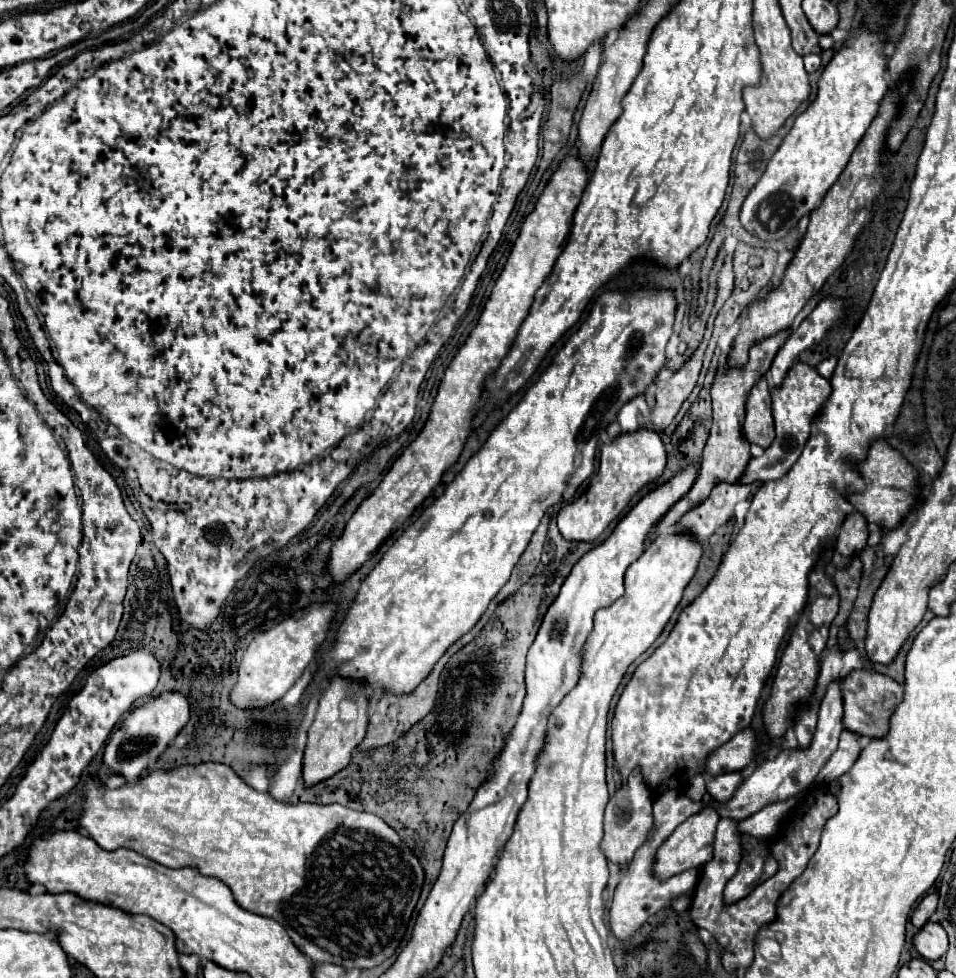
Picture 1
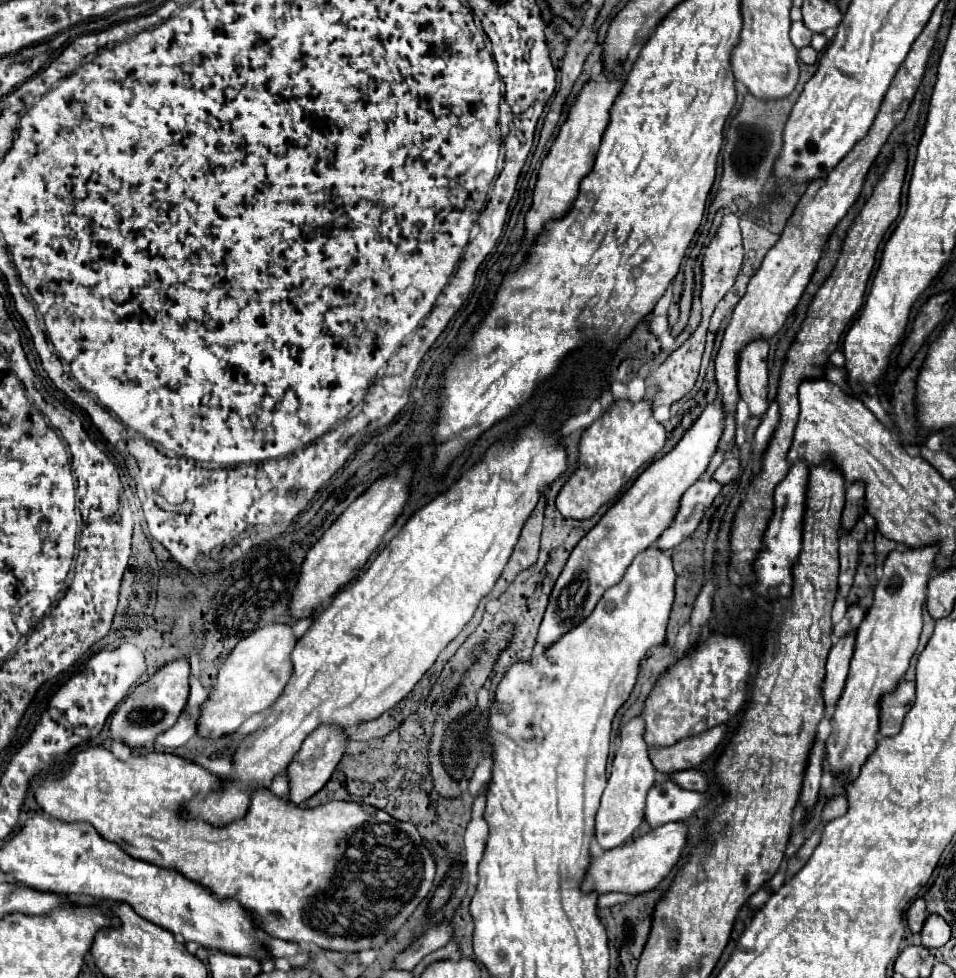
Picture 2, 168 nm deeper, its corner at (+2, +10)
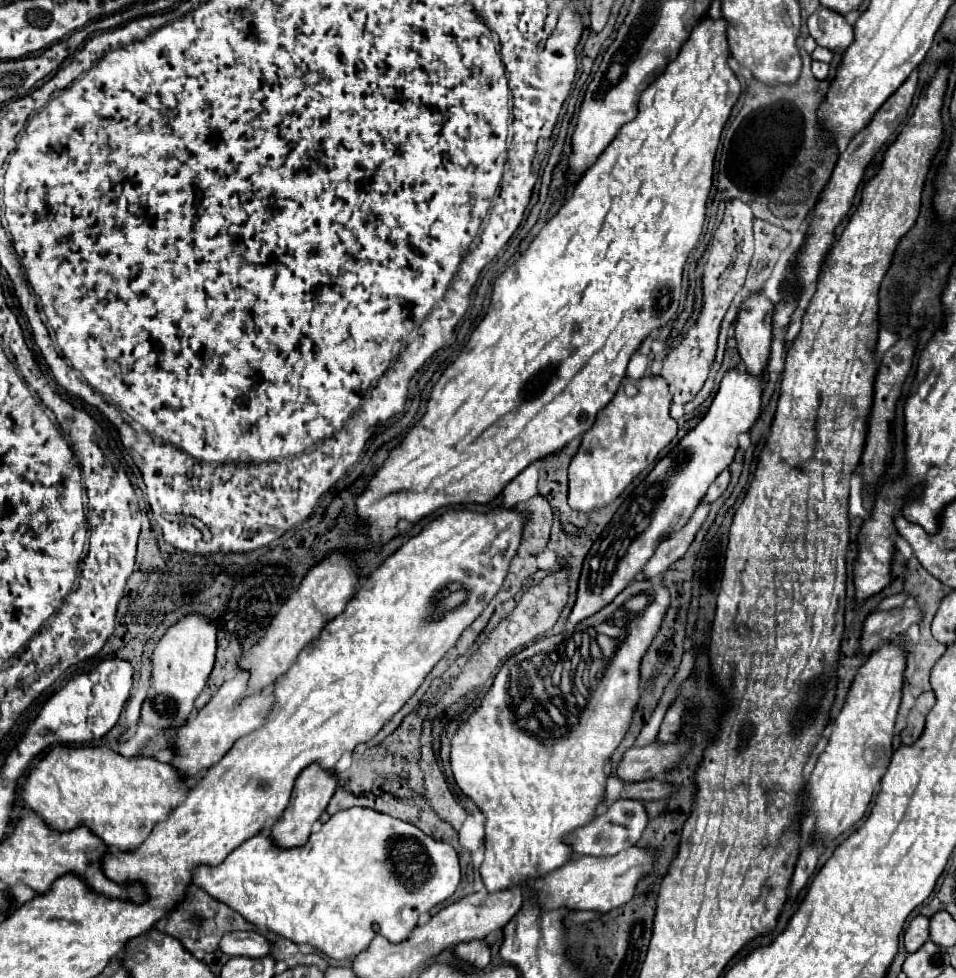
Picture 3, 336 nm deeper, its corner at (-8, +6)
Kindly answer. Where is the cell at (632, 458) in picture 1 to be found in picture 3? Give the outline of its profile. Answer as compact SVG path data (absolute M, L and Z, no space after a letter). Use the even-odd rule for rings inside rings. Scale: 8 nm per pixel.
M646 375L642 379L624 377L616 397L600 413L592 429L582 435L582 443L570 463L568 503L576 511L592 511L612 503L676 435L676 421L670 417L670 387L662 377ZM632 383L638 393L626 395L624 387Z

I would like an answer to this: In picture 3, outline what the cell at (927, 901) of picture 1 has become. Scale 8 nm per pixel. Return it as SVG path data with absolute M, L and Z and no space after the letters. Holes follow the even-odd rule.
M914 917L912 923L908 925L906 933L904 933L904 949L906 953L914 953L916 949L922 947L922 943L928 939L928 931L930 931L930 919L928 917Z

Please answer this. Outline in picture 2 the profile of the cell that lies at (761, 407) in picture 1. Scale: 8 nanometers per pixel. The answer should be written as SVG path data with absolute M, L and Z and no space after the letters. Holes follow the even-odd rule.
M752 341L740 353L738 391L748 403L750 415L762 417L768 411L768 341Z

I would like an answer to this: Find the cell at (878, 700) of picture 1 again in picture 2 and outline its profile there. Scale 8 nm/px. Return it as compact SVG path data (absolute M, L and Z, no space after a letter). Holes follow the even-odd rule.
M900 681L892 693L886 693L884 699L880 699L880 729L878 733L882 737L896 735L900 731L902 719L906 715L906 707L914 701L914 683L912 681Z

